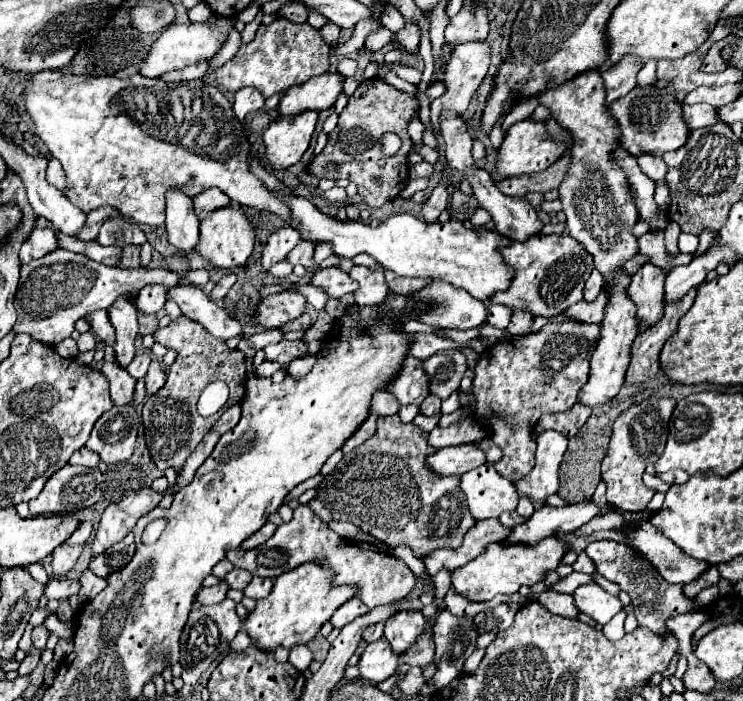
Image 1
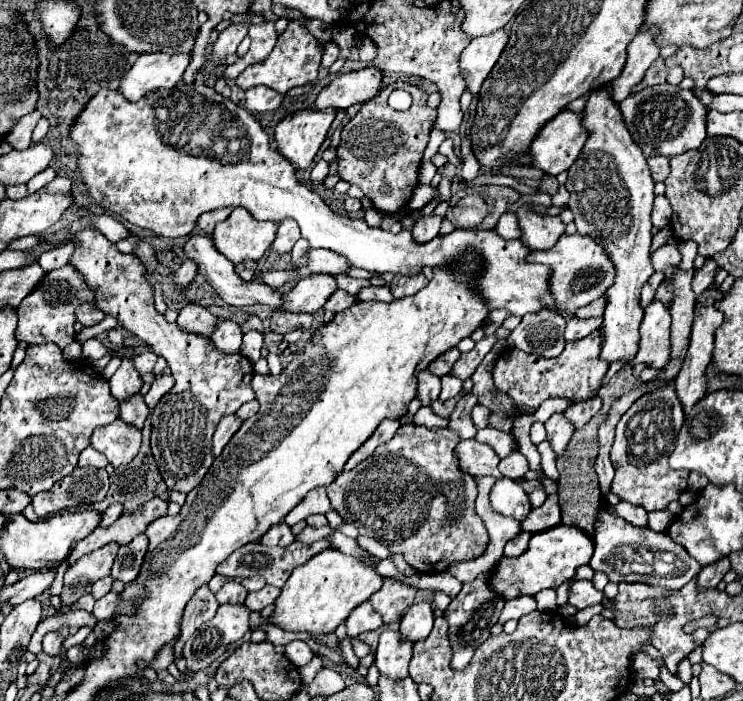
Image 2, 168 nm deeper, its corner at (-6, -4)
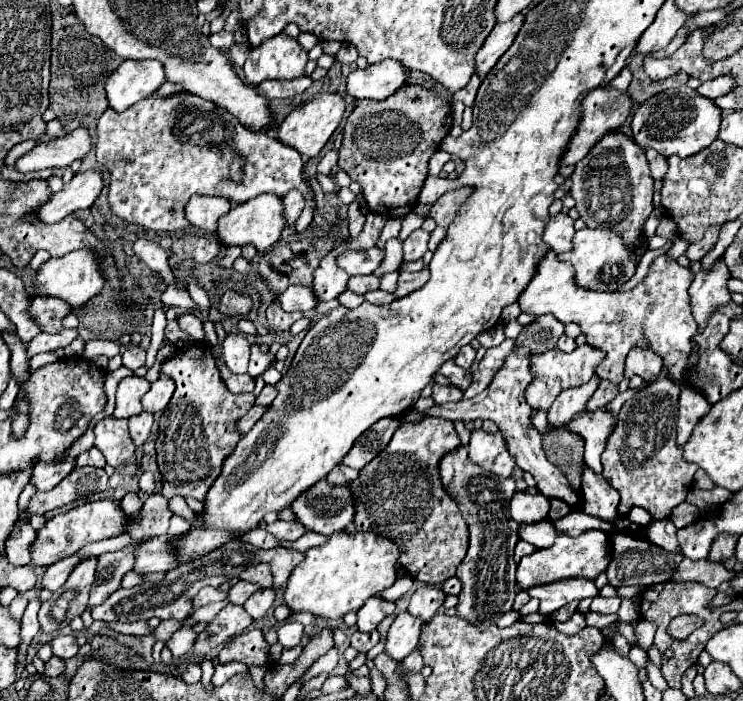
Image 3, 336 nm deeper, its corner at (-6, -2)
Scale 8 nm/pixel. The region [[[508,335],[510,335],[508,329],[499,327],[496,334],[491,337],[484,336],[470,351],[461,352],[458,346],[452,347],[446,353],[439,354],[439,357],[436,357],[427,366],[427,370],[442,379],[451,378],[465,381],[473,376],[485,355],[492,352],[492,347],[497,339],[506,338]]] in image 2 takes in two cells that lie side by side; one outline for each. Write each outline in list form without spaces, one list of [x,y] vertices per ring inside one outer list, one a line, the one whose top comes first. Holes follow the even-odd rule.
[[[499,327],[496,334],[491,337],[484,336],[481,341],[475,344],[473,349],[467,352],[462,352],[459,360],[456,361],[453,368],[451,368],[449,378],[465,381],[472,377],[478,365],[481,364],[481,360],[483,360],[485,355],[488,355],[489,352],[492,352],[492,347],[497,339],[506,338],[508,335],[510,335],[508,329]]]
[[[458,346],[452,347],[452,349],[447,350],[446,353],[439,354],[439,357],[436,357],[436,359],[427,366],[427,370],[442,379],[449,378],[451,368],[453,368],[453,365],[459,360],[461,353]]]

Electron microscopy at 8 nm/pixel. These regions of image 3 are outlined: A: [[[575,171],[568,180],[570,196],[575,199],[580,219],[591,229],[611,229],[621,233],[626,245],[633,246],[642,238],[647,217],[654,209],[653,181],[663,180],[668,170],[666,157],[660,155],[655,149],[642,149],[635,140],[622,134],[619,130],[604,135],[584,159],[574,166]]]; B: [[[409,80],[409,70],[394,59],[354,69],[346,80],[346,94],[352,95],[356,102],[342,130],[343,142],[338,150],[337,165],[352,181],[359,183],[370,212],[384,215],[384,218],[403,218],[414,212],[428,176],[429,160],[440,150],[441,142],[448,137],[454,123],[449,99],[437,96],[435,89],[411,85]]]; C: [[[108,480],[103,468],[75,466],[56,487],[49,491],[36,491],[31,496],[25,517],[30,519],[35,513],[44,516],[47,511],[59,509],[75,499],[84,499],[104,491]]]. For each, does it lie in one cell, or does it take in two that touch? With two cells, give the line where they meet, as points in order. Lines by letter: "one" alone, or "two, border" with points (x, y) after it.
A: two, border (644, 150), (647, 166), (653, 180)
B: two, border (409, 84), (407, 83), (402, 86), (386, 98), (356, 100)
C: one

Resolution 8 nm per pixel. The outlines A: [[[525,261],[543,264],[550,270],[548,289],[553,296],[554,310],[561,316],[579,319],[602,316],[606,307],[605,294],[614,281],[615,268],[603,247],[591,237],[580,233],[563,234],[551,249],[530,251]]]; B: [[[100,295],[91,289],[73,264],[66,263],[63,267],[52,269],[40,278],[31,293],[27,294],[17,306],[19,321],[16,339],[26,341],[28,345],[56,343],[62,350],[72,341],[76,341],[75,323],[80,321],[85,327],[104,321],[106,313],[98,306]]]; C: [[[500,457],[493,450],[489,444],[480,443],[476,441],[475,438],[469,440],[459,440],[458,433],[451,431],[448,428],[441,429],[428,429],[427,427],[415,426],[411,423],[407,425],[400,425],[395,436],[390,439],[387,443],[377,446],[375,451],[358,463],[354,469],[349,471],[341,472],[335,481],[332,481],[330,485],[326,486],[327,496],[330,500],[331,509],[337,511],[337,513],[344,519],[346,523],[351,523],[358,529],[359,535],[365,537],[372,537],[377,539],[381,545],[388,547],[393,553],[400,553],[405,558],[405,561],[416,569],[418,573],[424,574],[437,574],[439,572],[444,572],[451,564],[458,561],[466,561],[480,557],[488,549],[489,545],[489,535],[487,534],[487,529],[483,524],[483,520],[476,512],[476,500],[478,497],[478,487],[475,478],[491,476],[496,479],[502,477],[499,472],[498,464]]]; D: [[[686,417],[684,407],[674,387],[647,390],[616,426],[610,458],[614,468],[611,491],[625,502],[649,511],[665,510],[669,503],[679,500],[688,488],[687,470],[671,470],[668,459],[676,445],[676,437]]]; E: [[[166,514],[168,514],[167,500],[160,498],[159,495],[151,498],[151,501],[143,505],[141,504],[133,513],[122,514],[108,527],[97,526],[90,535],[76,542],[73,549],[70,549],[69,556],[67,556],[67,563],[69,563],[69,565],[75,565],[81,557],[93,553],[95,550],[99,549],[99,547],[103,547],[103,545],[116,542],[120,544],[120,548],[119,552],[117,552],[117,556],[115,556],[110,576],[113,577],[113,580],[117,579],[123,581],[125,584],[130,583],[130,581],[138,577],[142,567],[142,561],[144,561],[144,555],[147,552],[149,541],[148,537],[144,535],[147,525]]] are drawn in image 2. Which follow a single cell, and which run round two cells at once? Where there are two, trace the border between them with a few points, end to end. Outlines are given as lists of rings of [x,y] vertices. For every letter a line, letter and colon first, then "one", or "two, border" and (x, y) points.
A: two, border (604, 295), (581, 306), (574, 315)
B: two, border (97, 308), (82, 305), (76, 312), (78, 320)
C: two, border (460, 440), (454, 446), (458, 466), (474, 478)
D: one
E: two, border (143, 533), (141, 532), (120, 546)

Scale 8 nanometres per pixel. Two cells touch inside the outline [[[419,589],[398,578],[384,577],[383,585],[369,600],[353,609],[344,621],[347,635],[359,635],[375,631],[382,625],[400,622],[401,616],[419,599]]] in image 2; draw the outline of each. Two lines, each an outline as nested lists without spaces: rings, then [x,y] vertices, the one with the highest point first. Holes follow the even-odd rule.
[[[384,577],[383,585],[369,598],[384,625],[400,622],[401,616],[419,599],[419,589],[398,578]]]
[[[368,600],[355,607],[344,624],[350,638],[358,638],[359,635],[375,631],[384,625],[382,617],[373,609]]]

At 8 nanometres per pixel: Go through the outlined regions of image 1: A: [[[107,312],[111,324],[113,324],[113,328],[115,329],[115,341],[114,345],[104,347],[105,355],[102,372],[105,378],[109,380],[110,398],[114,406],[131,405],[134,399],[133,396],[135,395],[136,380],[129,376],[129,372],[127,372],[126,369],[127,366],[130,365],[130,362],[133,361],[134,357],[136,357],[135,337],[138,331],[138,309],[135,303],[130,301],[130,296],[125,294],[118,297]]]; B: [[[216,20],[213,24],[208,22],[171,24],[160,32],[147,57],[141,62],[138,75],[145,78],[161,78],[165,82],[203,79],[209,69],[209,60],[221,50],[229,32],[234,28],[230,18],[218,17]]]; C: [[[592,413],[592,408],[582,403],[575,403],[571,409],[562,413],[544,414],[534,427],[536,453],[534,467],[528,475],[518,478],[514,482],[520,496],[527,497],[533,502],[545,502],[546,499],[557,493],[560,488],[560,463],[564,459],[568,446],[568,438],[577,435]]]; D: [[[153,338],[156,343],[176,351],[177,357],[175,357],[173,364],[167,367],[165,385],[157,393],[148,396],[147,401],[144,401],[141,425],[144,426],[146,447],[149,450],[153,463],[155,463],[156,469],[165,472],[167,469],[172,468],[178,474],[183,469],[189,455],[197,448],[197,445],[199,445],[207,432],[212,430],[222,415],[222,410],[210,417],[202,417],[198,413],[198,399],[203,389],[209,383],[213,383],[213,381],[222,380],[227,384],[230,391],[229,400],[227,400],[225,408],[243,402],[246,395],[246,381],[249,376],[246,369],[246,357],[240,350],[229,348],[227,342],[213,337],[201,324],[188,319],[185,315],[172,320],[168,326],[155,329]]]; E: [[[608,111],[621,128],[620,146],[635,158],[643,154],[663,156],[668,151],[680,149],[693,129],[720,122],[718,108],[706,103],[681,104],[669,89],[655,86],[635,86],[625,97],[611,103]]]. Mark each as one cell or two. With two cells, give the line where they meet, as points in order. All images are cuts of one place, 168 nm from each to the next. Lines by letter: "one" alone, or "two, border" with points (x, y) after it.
A: two, border (112, 346), (114, 360), (125, 369)
B: two, border (208, 60), (199, 60), (182, 68), (170, 70), (159, 77)
C: two, border (535, 435), (542, 430), (554, 429), (567, 438)
D: one
E: two, border (682, 104), (682, 118), (692, 129)

